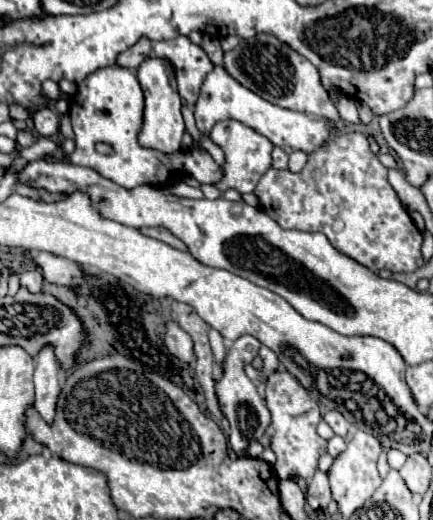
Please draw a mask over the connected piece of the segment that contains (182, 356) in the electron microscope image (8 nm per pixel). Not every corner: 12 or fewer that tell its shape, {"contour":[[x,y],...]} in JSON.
{"contour":[[166,323],[164,345],[184,363],[194,361],[192,339],[176,323]]}

